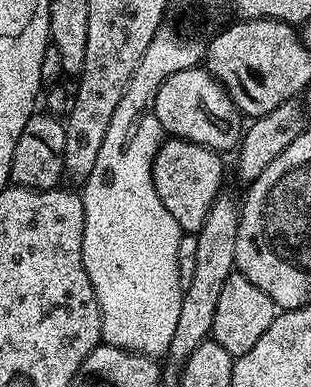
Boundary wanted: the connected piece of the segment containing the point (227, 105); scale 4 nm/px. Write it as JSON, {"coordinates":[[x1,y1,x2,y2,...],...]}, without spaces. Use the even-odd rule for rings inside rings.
{"coordinates":[[194,68,175,72,175,76,167,76,159,88,159,96,155,96,155,116,159,116,159,124,166,135,175,138,185,138,188,142,194,142,205,146,208,150,218,152,232,151,241,141,243,133,243,115,237,109,237,105,231,100,225,87,204,68]]}

